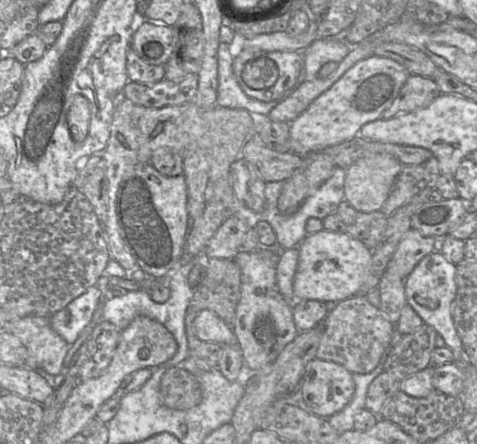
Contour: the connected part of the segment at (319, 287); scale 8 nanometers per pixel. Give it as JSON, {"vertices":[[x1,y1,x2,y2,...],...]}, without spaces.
{"vertices":[[322,230,308,234,298,245,299,259,293,292,296,300,338,302,357,294,372,263,372,250,346,232]]}

